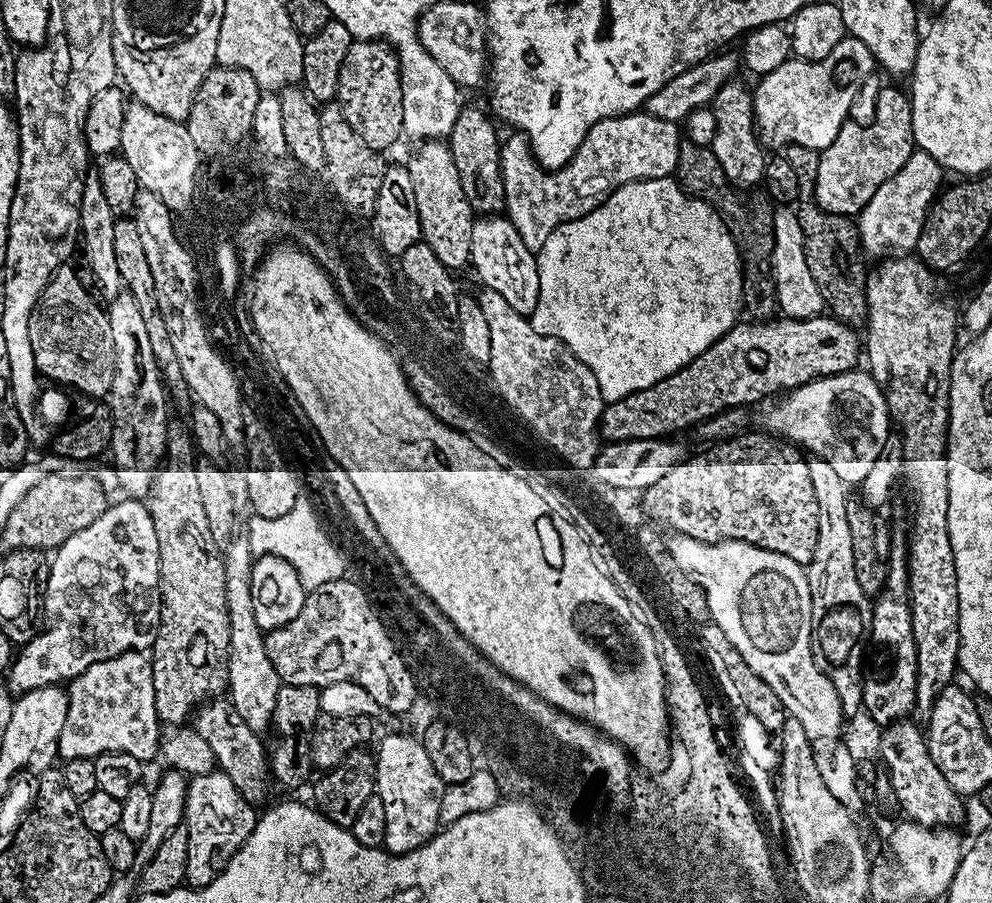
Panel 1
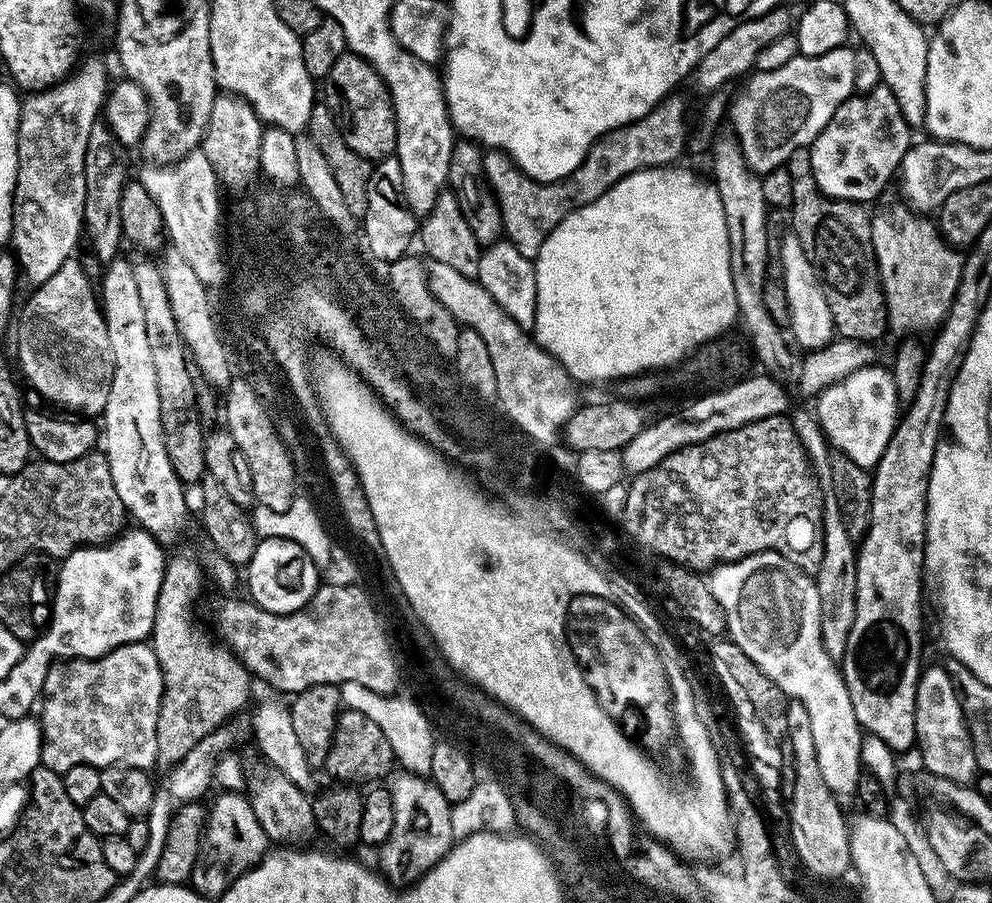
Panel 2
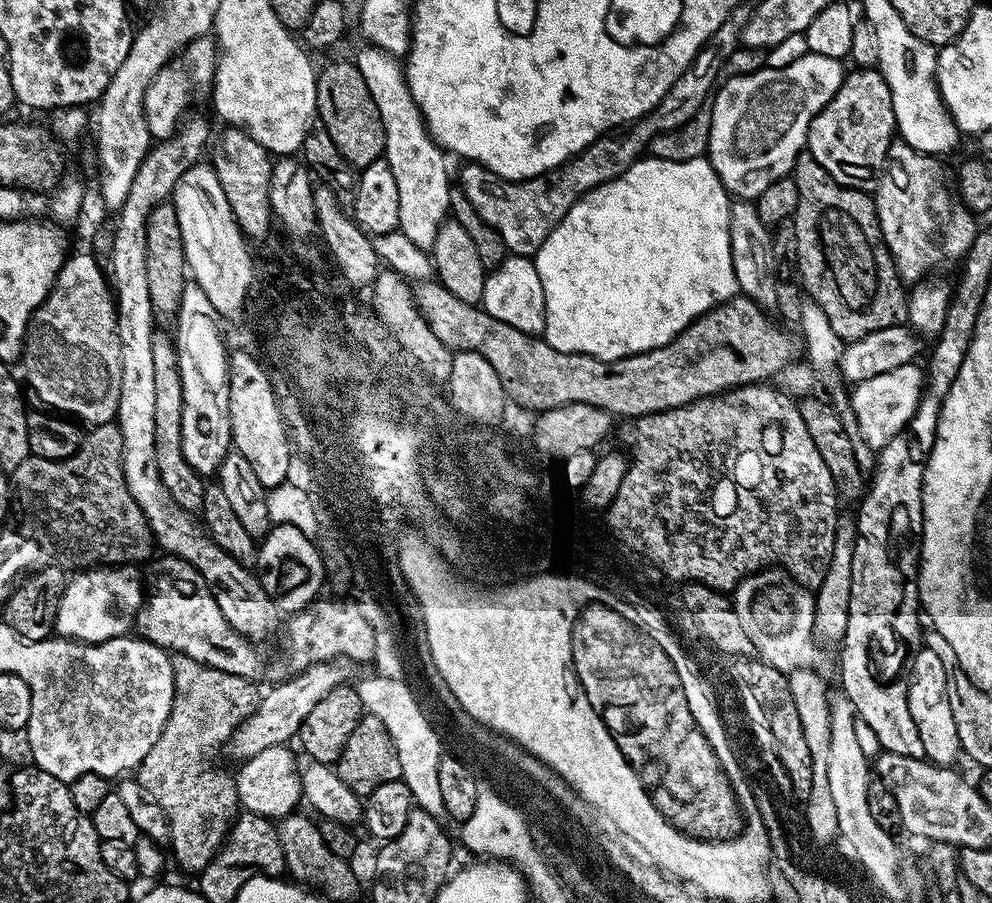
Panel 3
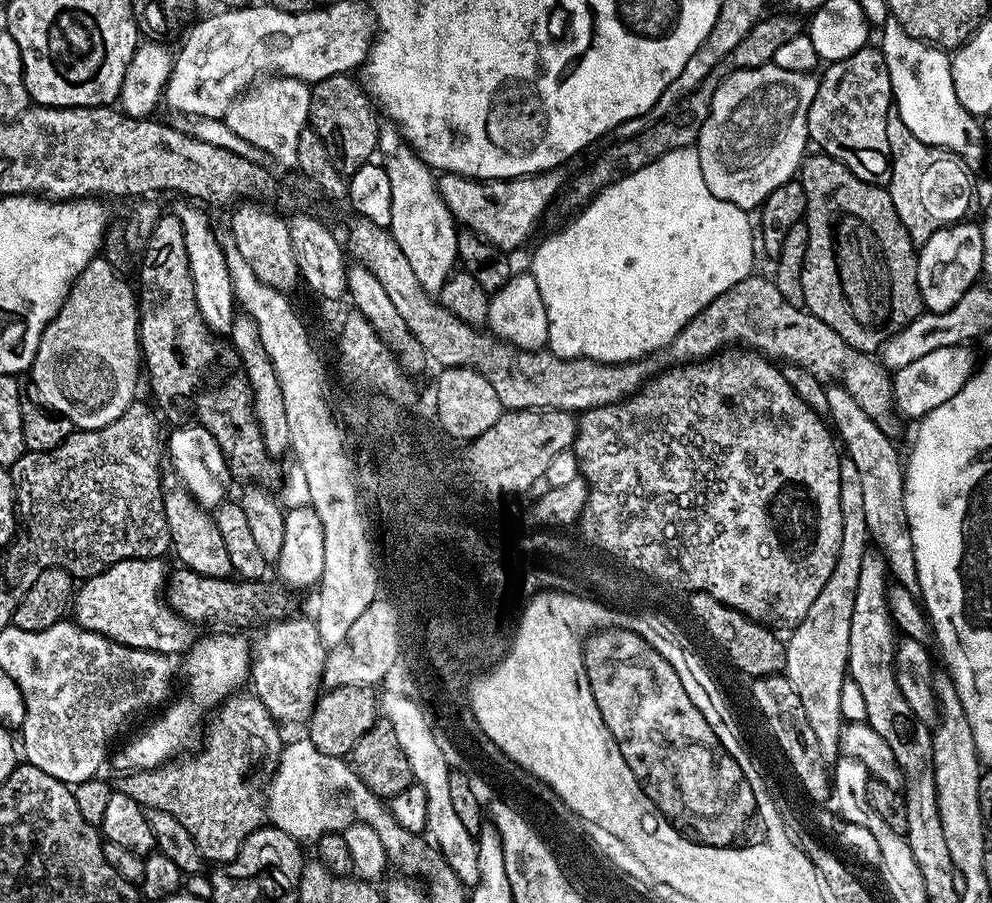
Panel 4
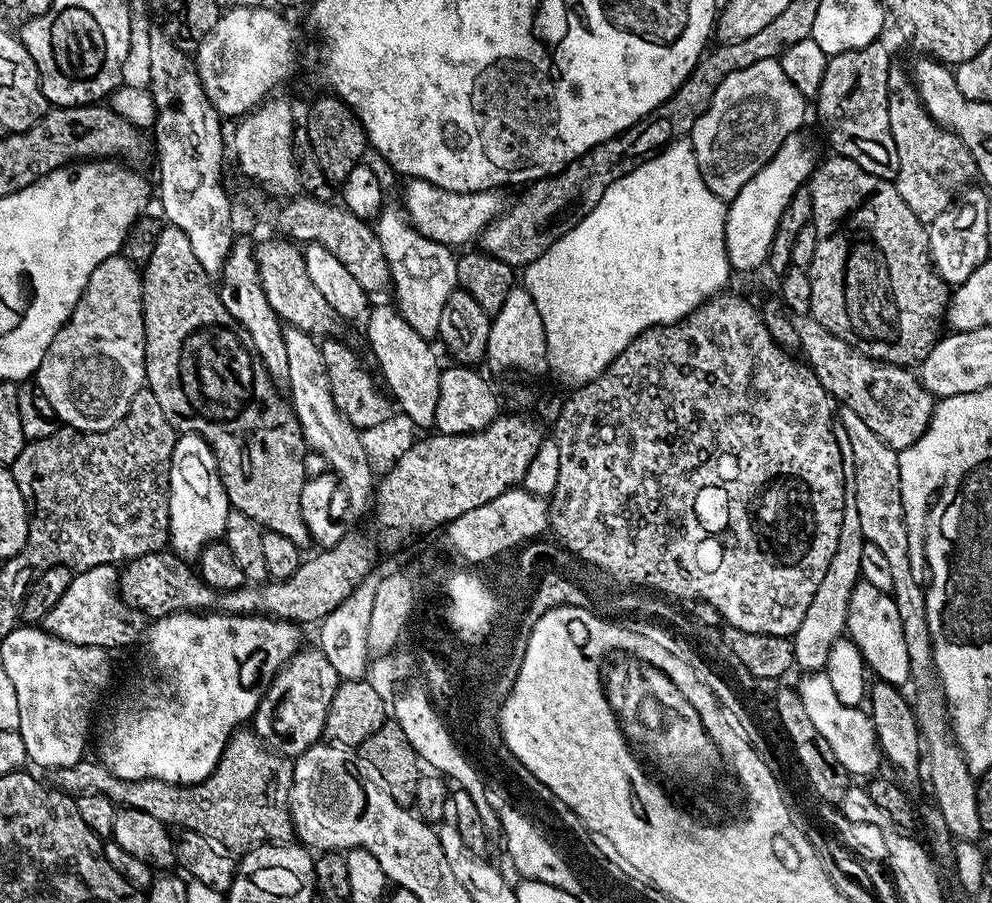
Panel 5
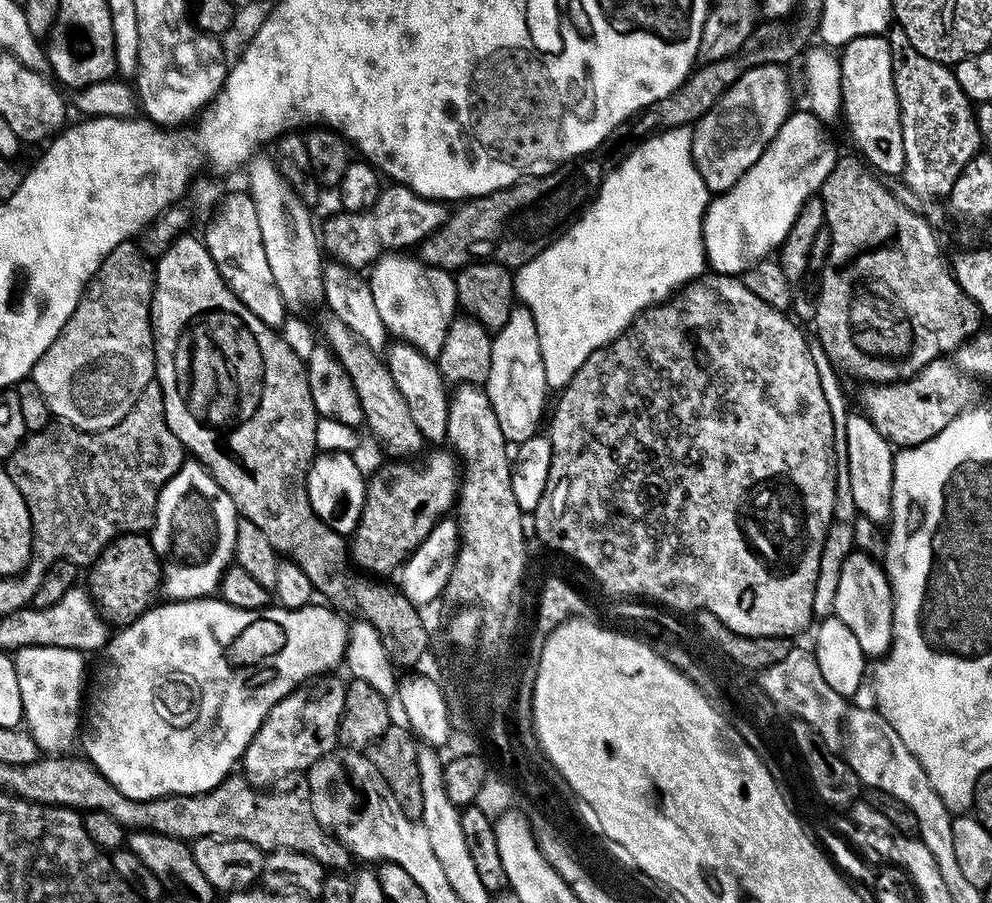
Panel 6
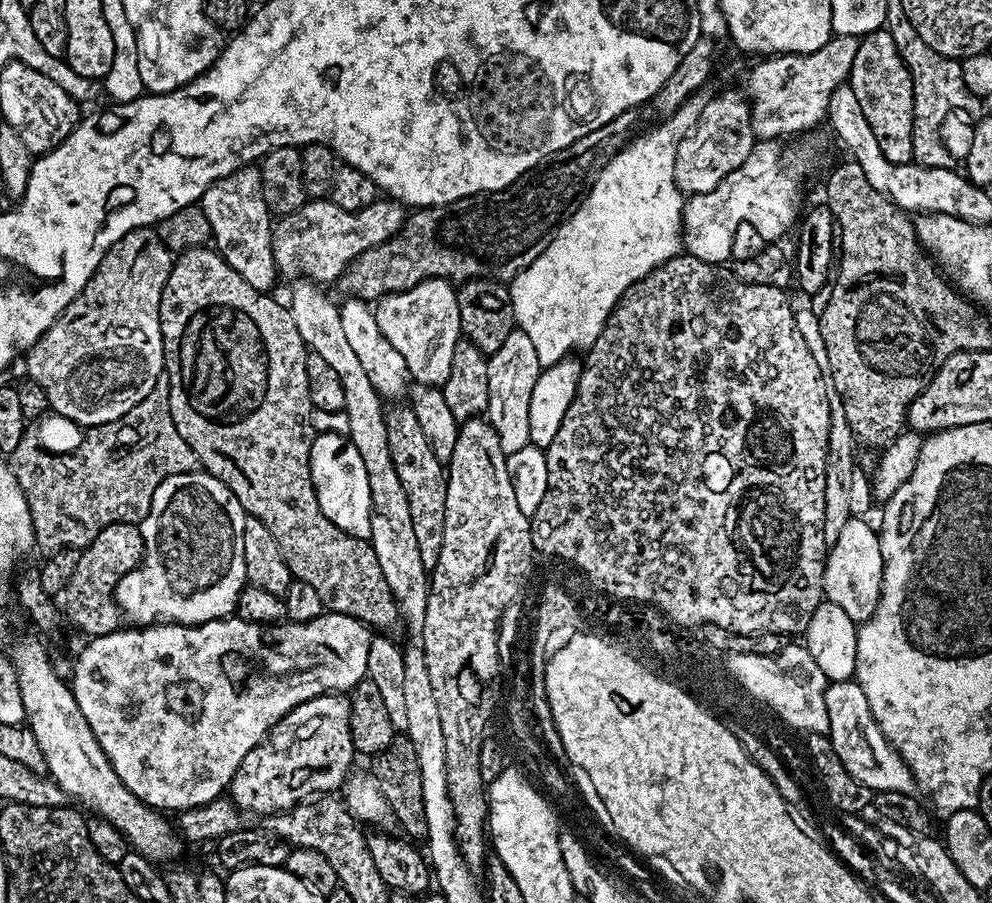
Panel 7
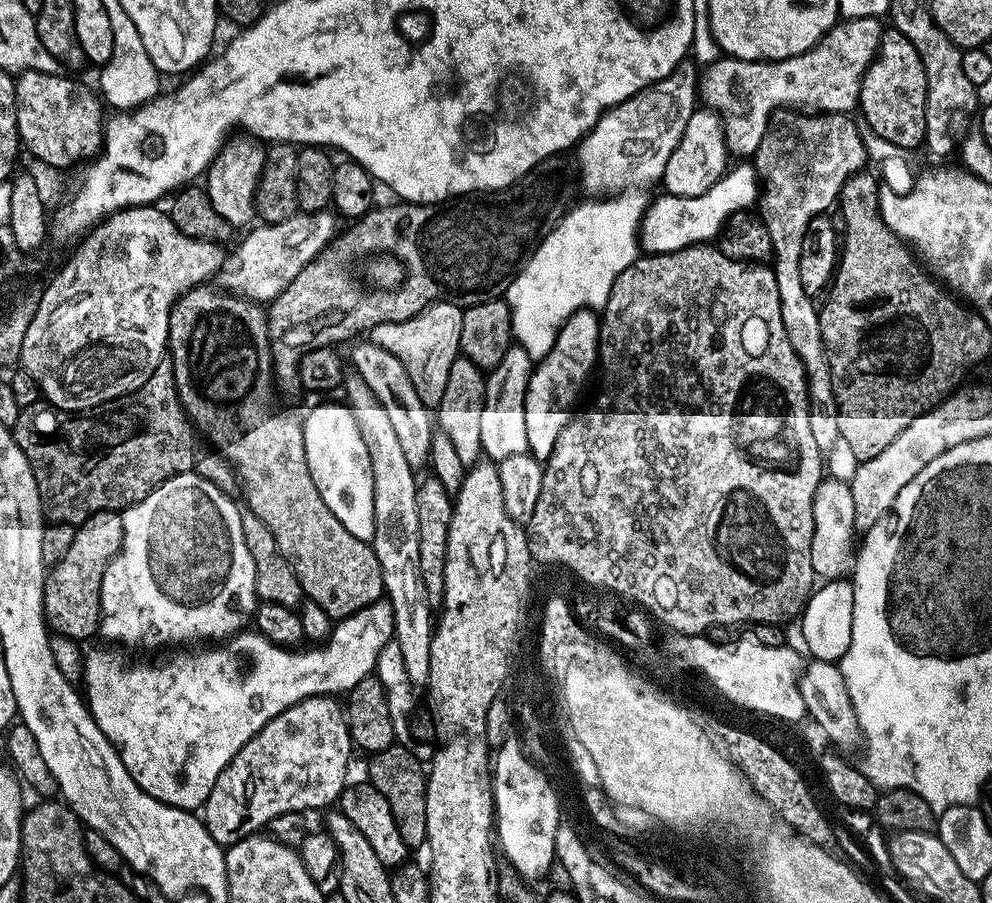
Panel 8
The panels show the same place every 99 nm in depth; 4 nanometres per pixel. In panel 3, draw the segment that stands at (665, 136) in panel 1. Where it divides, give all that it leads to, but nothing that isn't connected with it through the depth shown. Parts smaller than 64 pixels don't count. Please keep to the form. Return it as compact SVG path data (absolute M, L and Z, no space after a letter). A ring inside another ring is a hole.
M741 6L725 18L722 26L714 30L708 43L692 60L692 65L672 83L670 90L666 90L652 111L611 134L600 136L589 148L583 148L579 156L573 156L543 178L507 180L486 166L475 162L465 163L460 172L458 187L464 191L466 198L470 198L470 206L478 210L480 217L494 230L498 230L505 249L513 256L535 257L536 251L542 242L546 242L554 226L566 218L568 211L578 203L581 196L593 192L599 184L621 176L635 160L641 159L649 151L652 140L660 132L674 130L694 118L698 110L709 103L730 54L738 51L740 31L748 20L748 14L749 9Z

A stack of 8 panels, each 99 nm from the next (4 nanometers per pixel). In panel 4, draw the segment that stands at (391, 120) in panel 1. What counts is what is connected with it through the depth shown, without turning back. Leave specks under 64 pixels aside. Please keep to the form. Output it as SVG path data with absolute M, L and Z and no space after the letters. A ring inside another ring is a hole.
M351 75L322 78L322 82L311 85L310 110L308 123L326 142L326 151L330 153L330 162L343 176L354 175L362 165L377 155L380 143L381 121L376 121L377 109L367 92Z

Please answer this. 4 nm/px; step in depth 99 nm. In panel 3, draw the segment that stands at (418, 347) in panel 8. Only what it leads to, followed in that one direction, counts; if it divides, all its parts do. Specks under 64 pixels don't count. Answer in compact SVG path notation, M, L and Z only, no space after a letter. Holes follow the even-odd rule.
M364 46L354 56L354 63L366 86L370 86L374 106L378 106L378 114L382 114L383 159L388 161L390 171L398 182L398 231L410 238L415 246L431 249L434 238L438 238L438 230L449 215L452 203L448 164L444 161L446 153L429 134L408 89L405 69L397 57L388 55L380 48Z

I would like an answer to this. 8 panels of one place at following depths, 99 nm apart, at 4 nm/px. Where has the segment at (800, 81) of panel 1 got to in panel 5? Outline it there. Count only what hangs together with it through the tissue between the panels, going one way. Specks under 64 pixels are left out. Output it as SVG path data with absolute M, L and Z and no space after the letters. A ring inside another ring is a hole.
M762 59L727 75L706 114L698 118L690 133L707 188L725 202L736 197L742 186L780 149L784 139L801 131L804 104L806 97L786 78L779 59Z

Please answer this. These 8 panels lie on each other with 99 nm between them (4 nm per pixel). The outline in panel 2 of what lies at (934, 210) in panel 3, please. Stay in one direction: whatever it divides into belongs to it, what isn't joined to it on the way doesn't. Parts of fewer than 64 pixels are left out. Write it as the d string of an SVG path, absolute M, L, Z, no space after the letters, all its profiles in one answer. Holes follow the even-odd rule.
M888 204L885 208L880 208L874 212L872 216L872 245L874 246L874 254L876 255L876 269L880 275L880 285L884 291L884 301L886 302L886 310L888 311L888 328L891 331L901 332L904 338L908 338L911 332L928 332L939 328L940 323L946 318L946 314L950 310L950 302L954 302L954 294L958 290L958 278L962 278L962 266L964 265L964 252L961 249L951 245L943 236L940 235L940 229L935 223L932 224L927 215L917 214L911 207L900 204Z

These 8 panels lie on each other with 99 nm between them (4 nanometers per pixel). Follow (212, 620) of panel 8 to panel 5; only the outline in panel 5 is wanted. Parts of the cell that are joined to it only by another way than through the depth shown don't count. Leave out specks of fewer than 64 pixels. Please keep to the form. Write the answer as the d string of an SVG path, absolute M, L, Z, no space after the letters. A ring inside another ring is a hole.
M186 432L176 437L172 469L168 475L168 509L170 548L181 560L199 561L202 550L224 535L230 511L228 495L216 471L212 447L197 432Z

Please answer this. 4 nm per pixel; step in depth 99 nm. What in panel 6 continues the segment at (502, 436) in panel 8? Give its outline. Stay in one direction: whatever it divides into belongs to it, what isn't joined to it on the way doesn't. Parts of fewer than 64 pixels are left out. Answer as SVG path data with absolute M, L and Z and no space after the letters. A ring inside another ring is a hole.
M513 307L506 326L493 335L486 391L494 414L498 414L498 426L502 426L502 434L509 445L519 446L541 431L540 423L546 420L544 403L550 389L542 366L542 346L538 346L538 326L534 326L534 314L530 314L528 308Z

